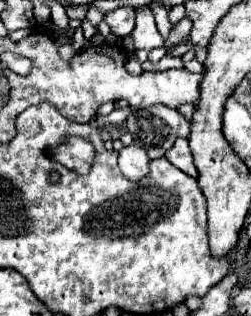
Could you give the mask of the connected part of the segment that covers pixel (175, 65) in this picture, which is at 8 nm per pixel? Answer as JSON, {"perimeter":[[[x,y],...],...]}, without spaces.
{"perimeter":[[[166,54],[161,60],[156,63],[146,61],[142,64],[144,71],[165,71],[167,69],[183,69],[183,61],[181,57],[172,57]]]}

